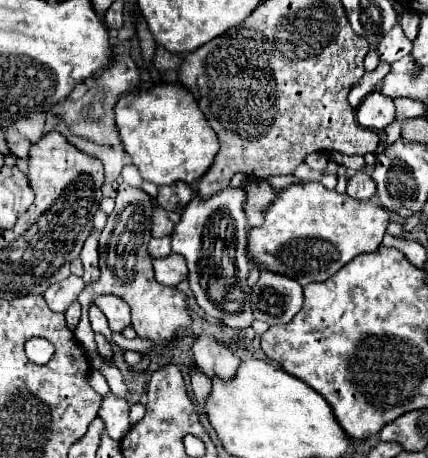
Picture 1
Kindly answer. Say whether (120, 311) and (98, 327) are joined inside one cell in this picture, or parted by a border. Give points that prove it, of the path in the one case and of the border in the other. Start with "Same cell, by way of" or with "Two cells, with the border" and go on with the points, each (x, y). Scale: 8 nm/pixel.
Two cells, with the border (96, 304), (105, 314), (105, 317), (107, 317), (109, 329), (113, 332)

